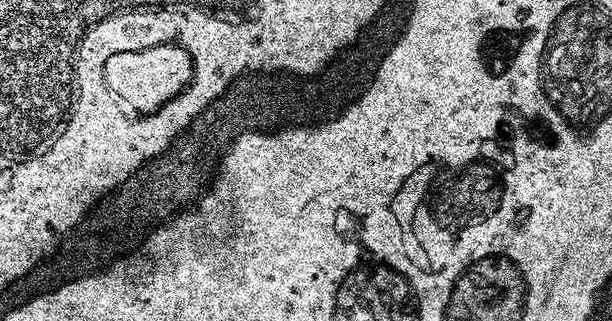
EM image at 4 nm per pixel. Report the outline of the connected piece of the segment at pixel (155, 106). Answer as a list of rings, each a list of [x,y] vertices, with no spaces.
[[[161,43],[128,53],[112,53],[107,55],[104,65],[106,87],[111,96],[134,113],[153,113],[173,104],[174,98],[192,83],[195,75],[194,59],[189,50],[178,43]]]

